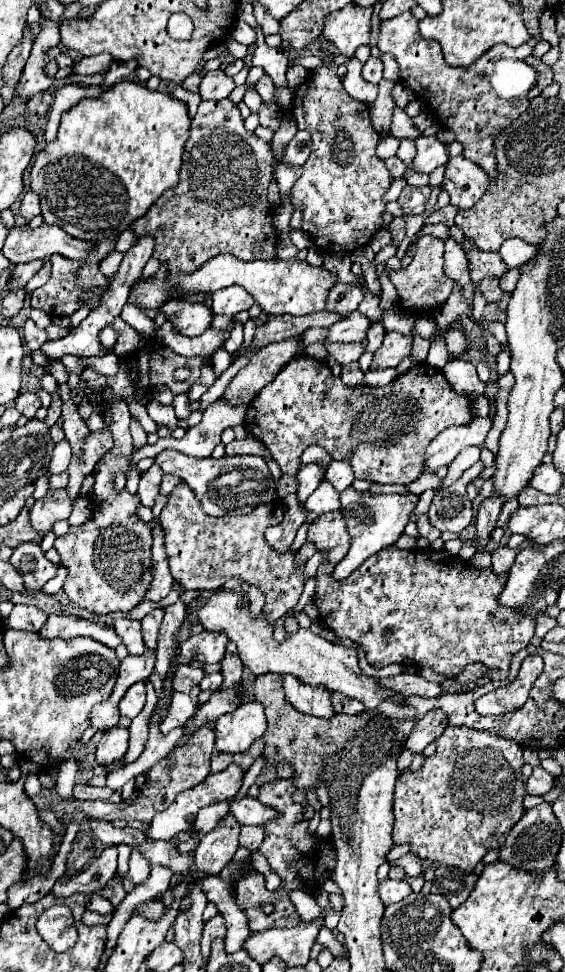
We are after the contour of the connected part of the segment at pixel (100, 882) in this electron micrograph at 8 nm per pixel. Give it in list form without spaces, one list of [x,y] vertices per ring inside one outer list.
[[[116,845],[106,847],[106,851],[102,851],[102,855],[96,857],[86,871],[68,879],[68,883],[64,883],[64,879],[58,879],[56,885],[52,887],[52,893],[56,897],[70,897],[74,893],[102,891],[104,885],[116,875],[116,857],[118,857]]]

